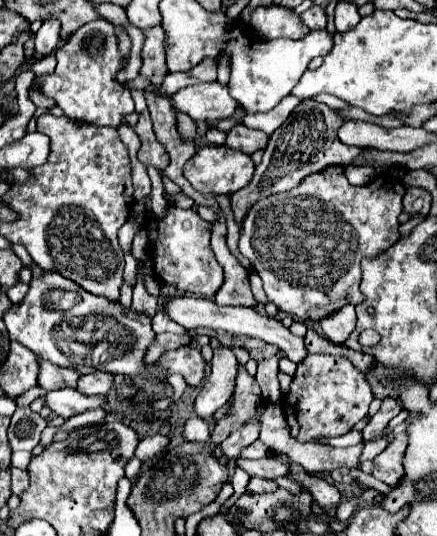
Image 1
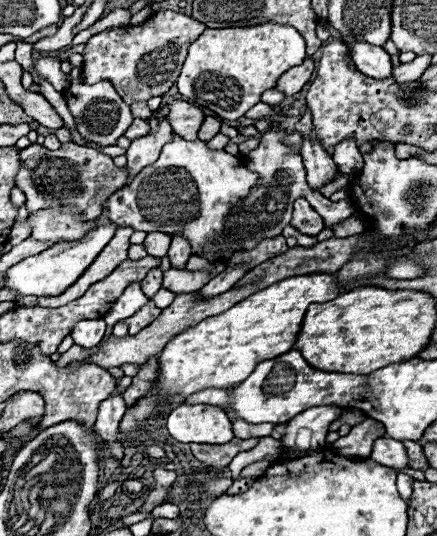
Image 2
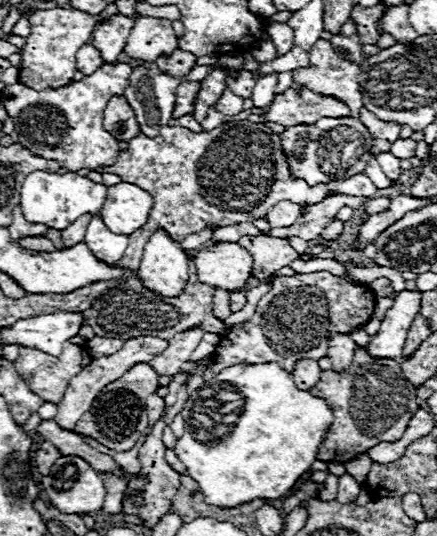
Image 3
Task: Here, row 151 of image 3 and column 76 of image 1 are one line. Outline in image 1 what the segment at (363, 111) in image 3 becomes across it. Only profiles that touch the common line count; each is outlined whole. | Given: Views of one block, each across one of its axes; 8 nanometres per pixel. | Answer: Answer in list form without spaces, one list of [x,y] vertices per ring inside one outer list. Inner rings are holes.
[[[40,360],[40,376],[38,386],[44,390],[62,390],[62,388],[76,388],[80,374],[72,368],[60,368],[48,360]]]

